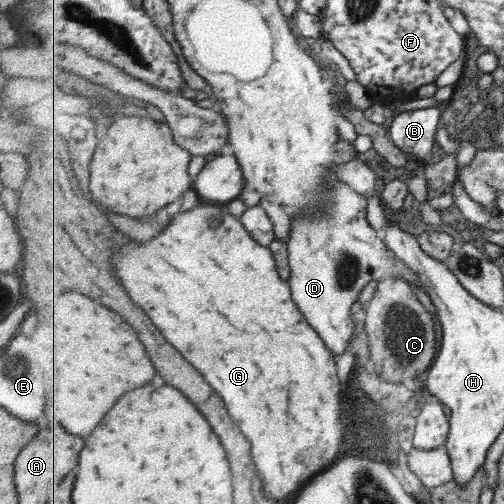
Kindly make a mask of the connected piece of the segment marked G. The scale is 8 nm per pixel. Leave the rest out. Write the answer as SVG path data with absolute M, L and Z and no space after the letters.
M201 203L193 210L181 212L177 220L173 218L173 223L164 230L159 238L145 242L145 244L131 244L121 254L123 254L123 258L115 258L115 266L117 266L119 278L123 280L123 286L131 294L131 298L143 310L147 310L147 314L167 337L167 341L175 345L175 348L178 348L186 360L190 361L206 377L207 382L213 386L215 391L223 397L233 420L239 424L239 428L243 428L243 434L251 440L255 464L259 468L259 476L263 476L263 480L265 480L263 488L267 488L267 496L275 502L291 500L311 478L325 472L331 466L331 462L335 462L341 456L341 442L344 442L345 426L348 426L348 423L345 422L346 418L341 410L343 388L341 387L341 378L339 378L339 368L333 358L334 354L327 350L328 346L325 346L325 342L321 340L322 336L309 324L302 309L294 302L291 285L280 275L274 253L266 245L261 245L250 236L240 218L235 218L219 204Z

